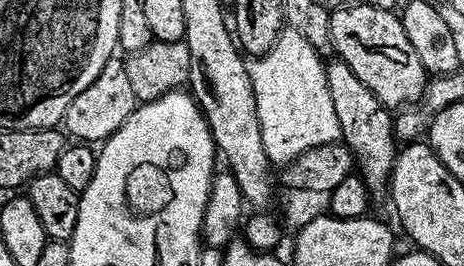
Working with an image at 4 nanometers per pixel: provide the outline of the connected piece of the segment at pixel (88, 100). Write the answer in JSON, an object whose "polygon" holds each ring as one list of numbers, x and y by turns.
{"polygon":[[114,55,110,61,103,63,103,71,95,75,95,80,85,90,79,91,75,99,71,99,71,107,67,107,65,112,64,132,81,143,104,143,115,131,119,131,119,127,123,127,123,123,132,115,138,104,124,60]]}

